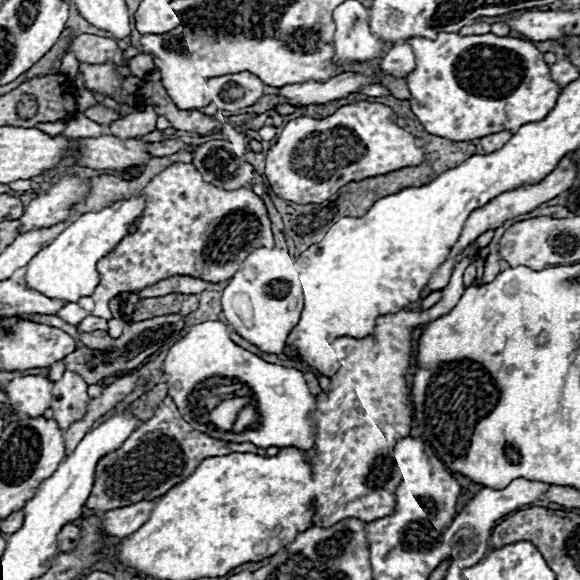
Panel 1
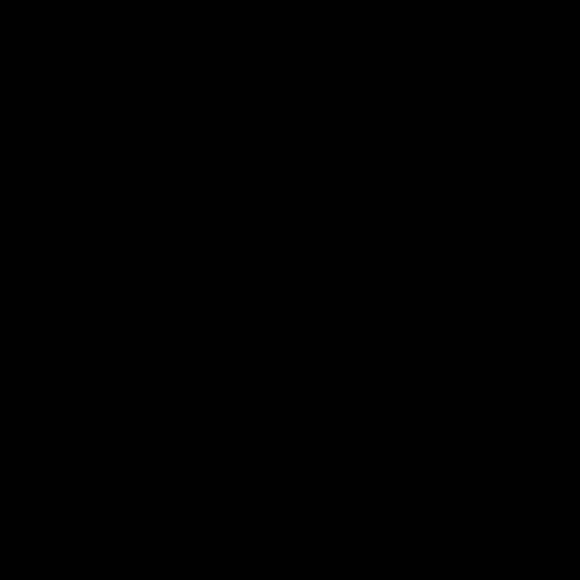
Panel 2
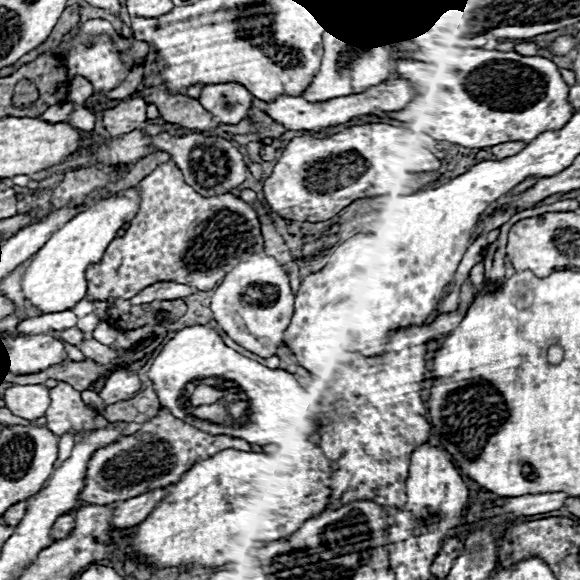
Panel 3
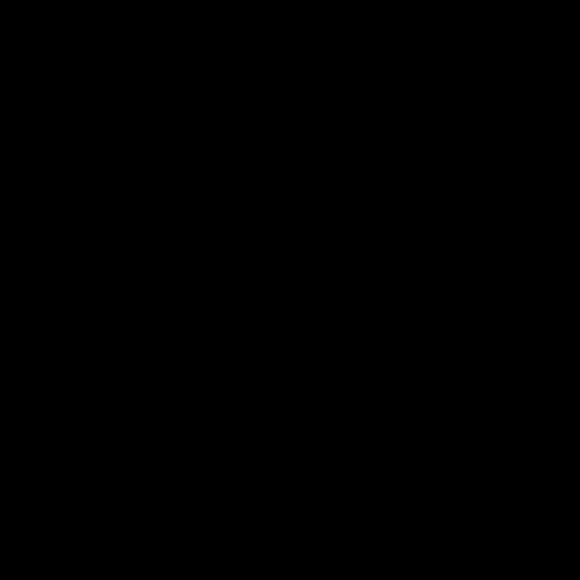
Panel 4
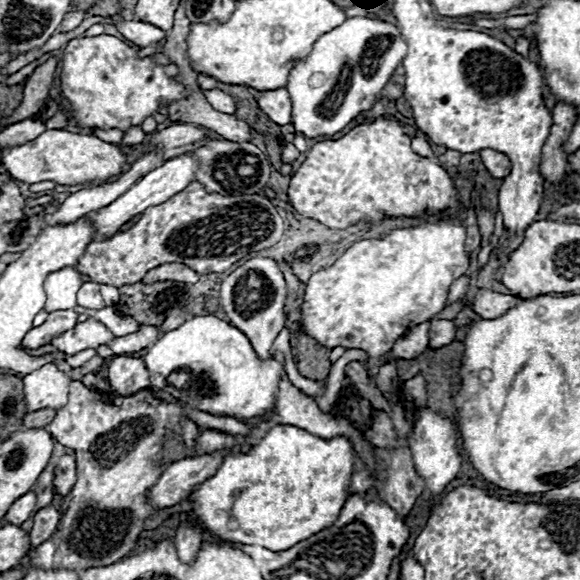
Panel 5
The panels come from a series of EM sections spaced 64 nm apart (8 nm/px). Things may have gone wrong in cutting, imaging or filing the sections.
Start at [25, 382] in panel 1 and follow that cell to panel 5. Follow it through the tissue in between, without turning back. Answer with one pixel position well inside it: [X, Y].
[46, 389]

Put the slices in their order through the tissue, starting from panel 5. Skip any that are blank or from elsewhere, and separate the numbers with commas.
5, 3, 1

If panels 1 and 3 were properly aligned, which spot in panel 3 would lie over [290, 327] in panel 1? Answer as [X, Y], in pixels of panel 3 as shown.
[280, 329]

